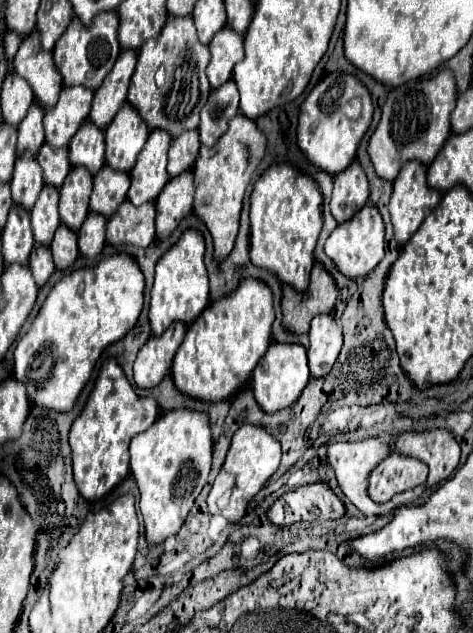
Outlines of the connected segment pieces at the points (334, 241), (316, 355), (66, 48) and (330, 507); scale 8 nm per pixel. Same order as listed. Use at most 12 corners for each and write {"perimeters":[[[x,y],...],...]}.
{"perimeters":[[[366,204],[338,224],[324,250],[346,278],[384,258],[384,220]],[[332,314],[310,324],[312,376],[326,376],[342,348],[342,326]],[[116,10],[72,18],[54,46],[66,86],[96,90],[120,54]],[[324,482],[280,496],[266,512],[274,526],[336,520],[342,500]]]}

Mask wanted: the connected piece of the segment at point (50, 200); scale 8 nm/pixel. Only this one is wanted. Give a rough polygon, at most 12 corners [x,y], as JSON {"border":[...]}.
{"border":[[44,186],[34,208],[32,232],[42,246],[60,226],[58,188]]}

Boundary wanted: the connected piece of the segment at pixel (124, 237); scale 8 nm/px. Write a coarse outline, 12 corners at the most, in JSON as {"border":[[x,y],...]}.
{"border":[[124,200],[108,220],[110,244],[148,248],[156,240],[154,202]]}

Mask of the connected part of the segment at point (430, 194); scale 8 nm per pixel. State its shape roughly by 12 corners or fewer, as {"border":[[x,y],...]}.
{"border":[[406,162],[388,204],[396,242],[416,234],[442,192],[428,186],[426,166]]}

